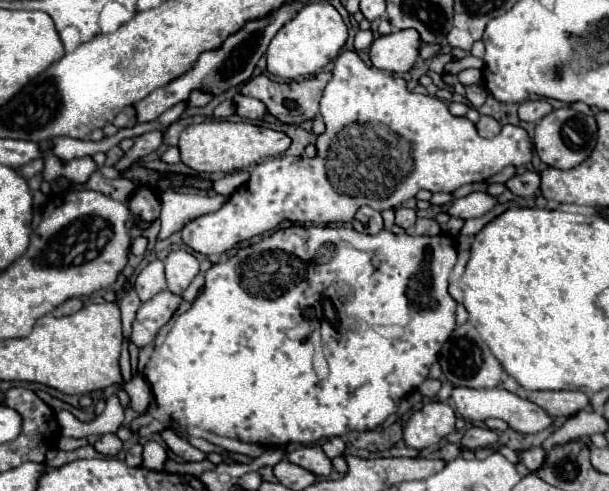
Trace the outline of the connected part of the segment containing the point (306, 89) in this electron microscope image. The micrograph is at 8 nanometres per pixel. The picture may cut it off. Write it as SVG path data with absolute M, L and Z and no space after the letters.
M317 73L309 79L303 81L291 81L291 83L275 83L271 79L267 79L265 75L257 75L251 81L247 81L241 89L243 95L247 97L255 97L259 101L265 103L267 111L277 117L283 123L293 123L293 125L301 125L307 119L315 119L315 113L319 109L319 99L323 95L323 89L327 85L327 81L331 79L329 73Z

